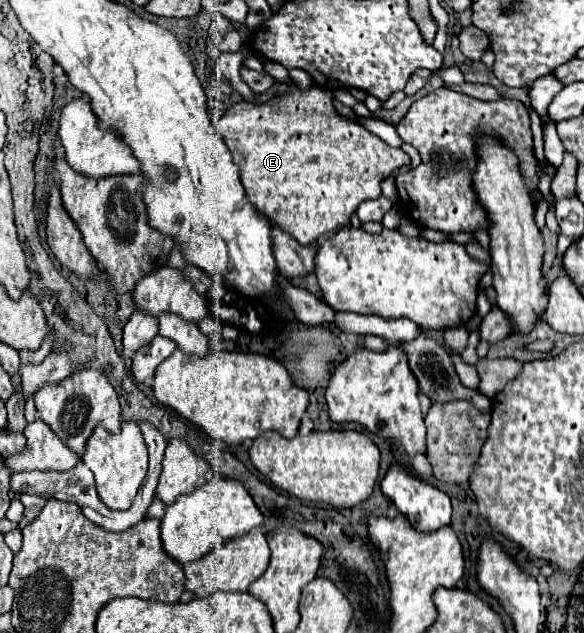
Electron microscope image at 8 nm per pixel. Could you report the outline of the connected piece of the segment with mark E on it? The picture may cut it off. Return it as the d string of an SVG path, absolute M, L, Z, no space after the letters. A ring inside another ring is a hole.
M289 86L289 92L285 94L277 94L263 104L251 104L245 100L237 102L225 114L221 114L219 120L215 120L215 128L231 150L239 172L243 172L243 186L249 202L279 228L297 238L299 244L309 246L315 244L319 236L337 232L349 224L351 214L363 200L379 198L381 182L393 170L405 164L409 166L409 154L405 154L401 148L389 146L379 136L361 128L361 124L355 120L341 116L335 110L327 90L301 90L297 86ZM285 94L293 98L291 106L281 102Z

